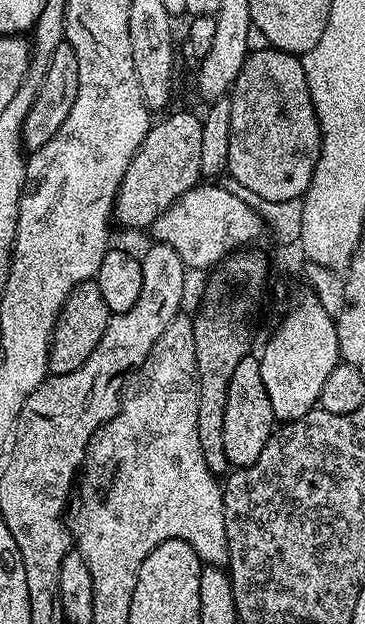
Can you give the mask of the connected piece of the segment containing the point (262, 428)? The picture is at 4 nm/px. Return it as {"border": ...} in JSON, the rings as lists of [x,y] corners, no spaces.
{"border":[[[250,354],[235,366],[227,390],[227,414],[223,414],[223,454],[227,454],[234,469],[246,468],[263,454],[269,437],[275,431],[275,421],[271,410],[271,398],[267,398],[267,386],[263,386],[261,362],[256,355]]]}

